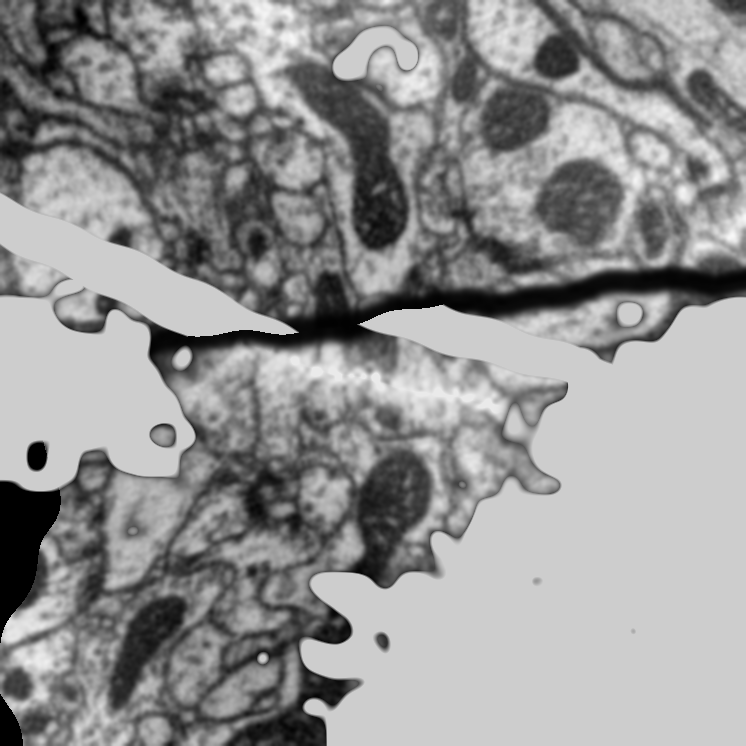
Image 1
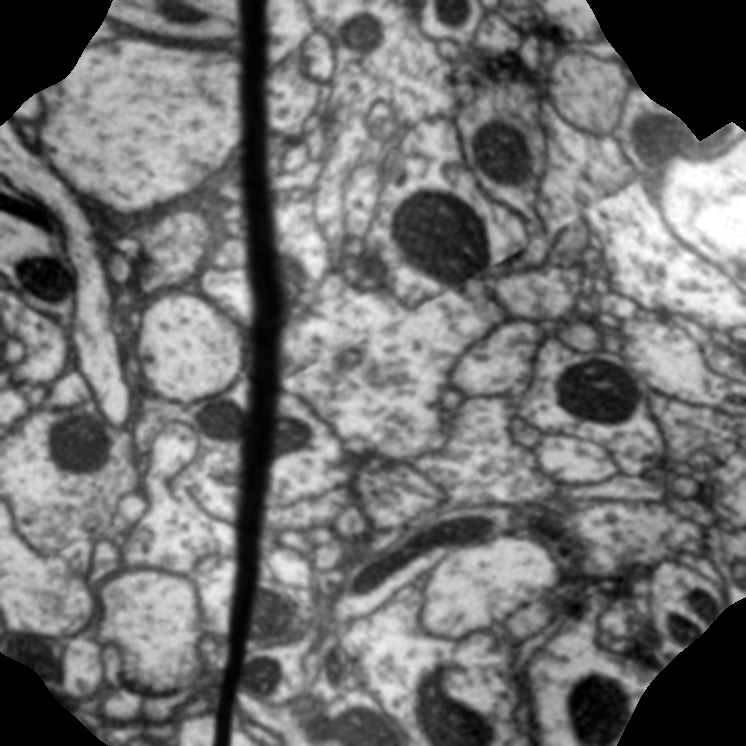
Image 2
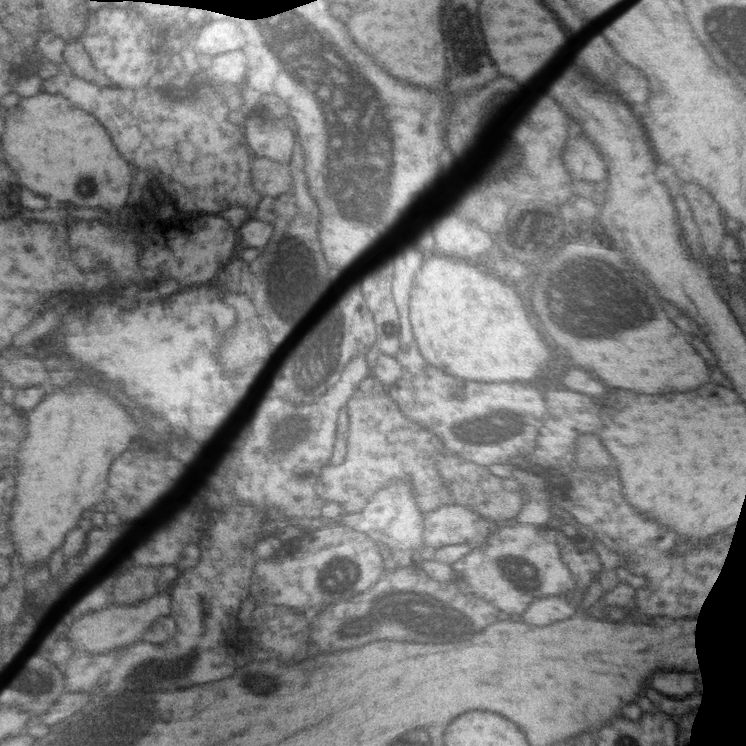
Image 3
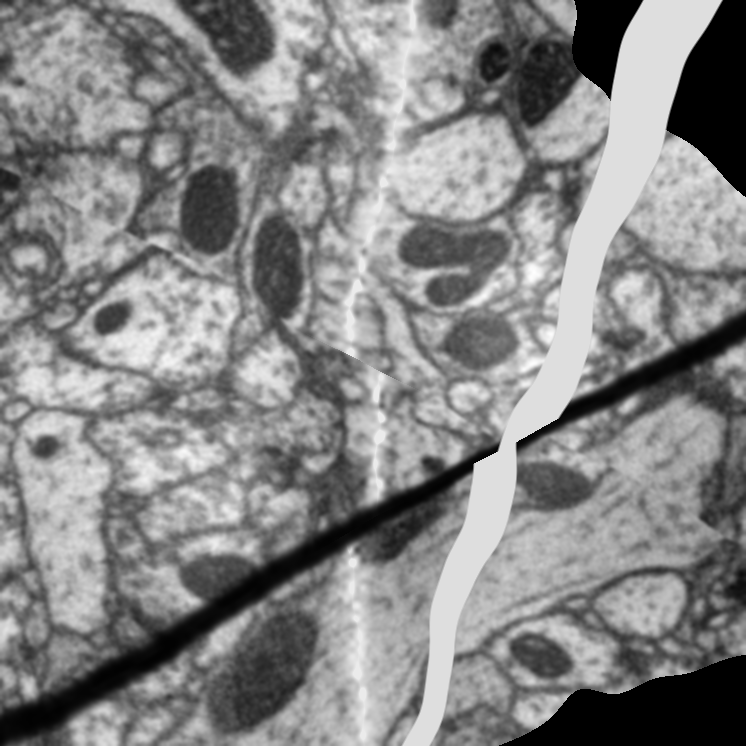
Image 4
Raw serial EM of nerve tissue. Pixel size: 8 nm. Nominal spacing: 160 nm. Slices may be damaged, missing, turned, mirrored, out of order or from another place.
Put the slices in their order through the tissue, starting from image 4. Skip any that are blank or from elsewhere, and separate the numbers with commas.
4, 3, 1, 2

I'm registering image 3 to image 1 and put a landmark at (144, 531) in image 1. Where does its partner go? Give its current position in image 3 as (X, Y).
(68, 469)

